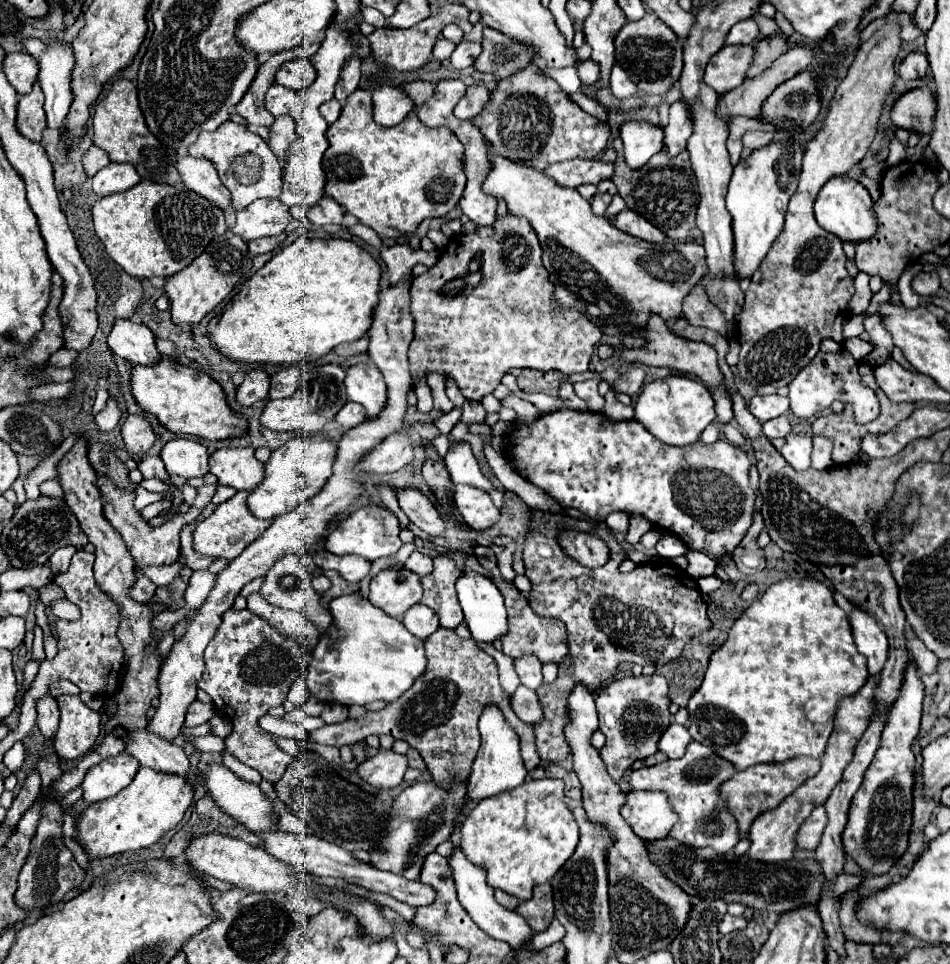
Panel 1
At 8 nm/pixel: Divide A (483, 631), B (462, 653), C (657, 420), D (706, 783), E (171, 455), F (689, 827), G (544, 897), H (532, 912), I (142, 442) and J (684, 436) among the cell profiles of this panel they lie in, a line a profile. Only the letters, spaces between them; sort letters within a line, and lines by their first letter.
A
B
C J
D F
E
G H
I

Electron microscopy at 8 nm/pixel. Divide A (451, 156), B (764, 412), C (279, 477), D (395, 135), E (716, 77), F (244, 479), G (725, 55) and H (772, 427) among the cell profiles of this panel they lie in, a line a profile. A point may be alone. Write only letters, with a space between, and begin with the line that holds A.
A D
B
C
E G
F
H

